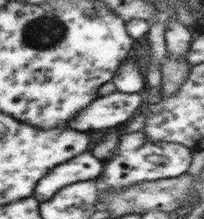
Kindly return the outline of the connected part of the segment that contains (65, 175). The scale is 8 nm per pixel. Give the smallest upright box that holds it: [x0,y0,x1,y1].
[31,149,104,203]

